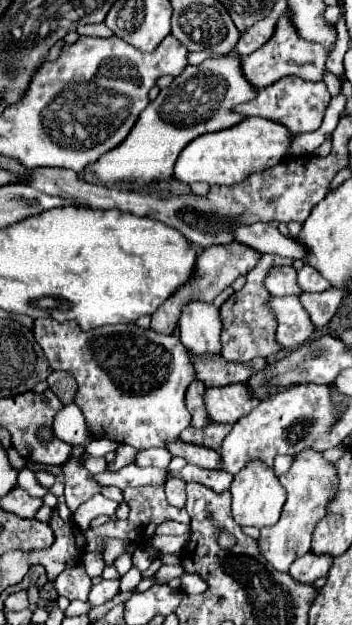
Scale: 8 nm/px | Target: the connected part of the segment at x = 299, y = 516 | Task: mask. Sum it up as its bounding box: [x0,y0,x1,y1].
[258,450,336,572]

